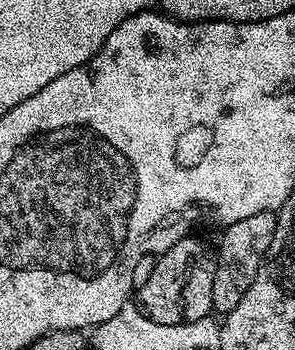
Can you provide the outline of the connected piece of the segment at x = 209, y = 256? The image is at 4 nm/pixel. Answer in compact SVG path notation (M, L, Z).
M183 237L175 241L155 261L151 274L142 278L137 289L137 304L153 323L180 325L197 323L197 319L212 316L213 275L216 254L203 241L195 237Z

